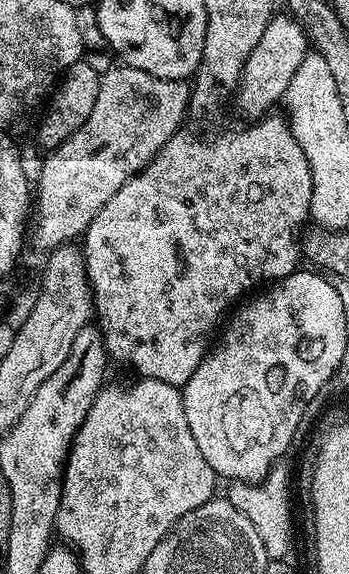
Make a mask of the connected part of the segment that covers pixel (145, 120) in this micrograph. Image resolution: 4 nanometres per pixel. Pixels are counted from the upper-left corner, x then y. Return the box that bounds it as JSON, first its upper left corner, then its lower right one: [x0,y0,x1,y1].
[28,64,192,252]

